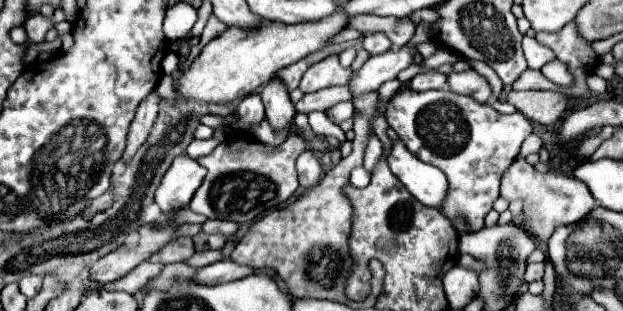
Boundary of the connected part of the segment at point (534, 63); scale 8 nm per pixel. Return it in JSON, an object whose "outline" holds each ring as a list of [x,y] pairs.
{"outline":[[[527,34],[523,36],[523,52],[525,52],[529,68],[535,68],[535,70],[539,70],[543,64],[547,64],[549,60],[555,58],[555,54],[549,48],[541,46],[535,38],[531,38]]]}

